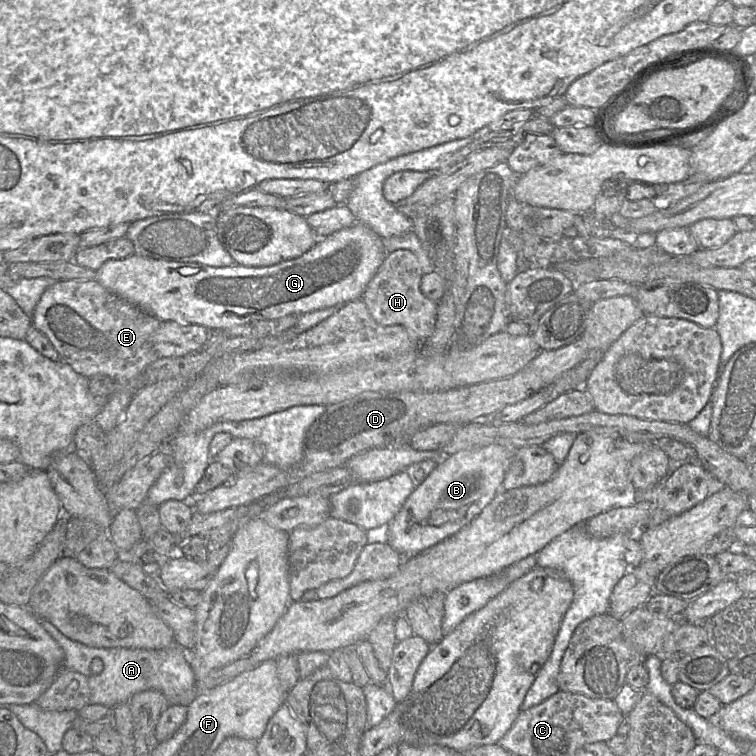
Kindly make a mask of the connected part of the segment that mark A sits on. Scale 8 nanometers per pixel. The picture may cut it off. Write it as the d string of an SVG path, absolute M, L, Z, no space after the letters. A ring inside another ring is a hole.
M47 619L39 620L62 648L63 667L87 677L90 687L89 704L101 704L112 709L116 705L128 703L134 694L146 690L161 692L171 705L189 706L197 697L196 679L188 664L187 651L178 645L160 650L89 647L65 636ZM96 658L103 662L103 670L99 674L93 674L90 670L90 664Z

